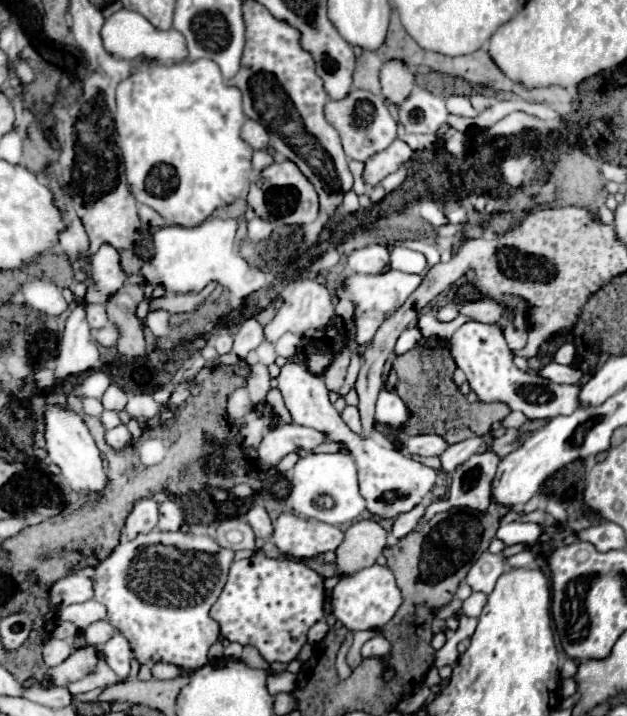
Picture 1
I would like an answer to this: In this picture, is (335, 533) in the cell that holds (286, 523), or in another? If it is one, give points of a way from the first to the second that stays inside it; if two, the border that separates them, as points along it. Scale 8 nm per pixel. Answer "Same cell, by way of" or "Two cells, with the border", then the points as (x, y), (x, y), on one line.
Same cell, by way of (310, 543)

